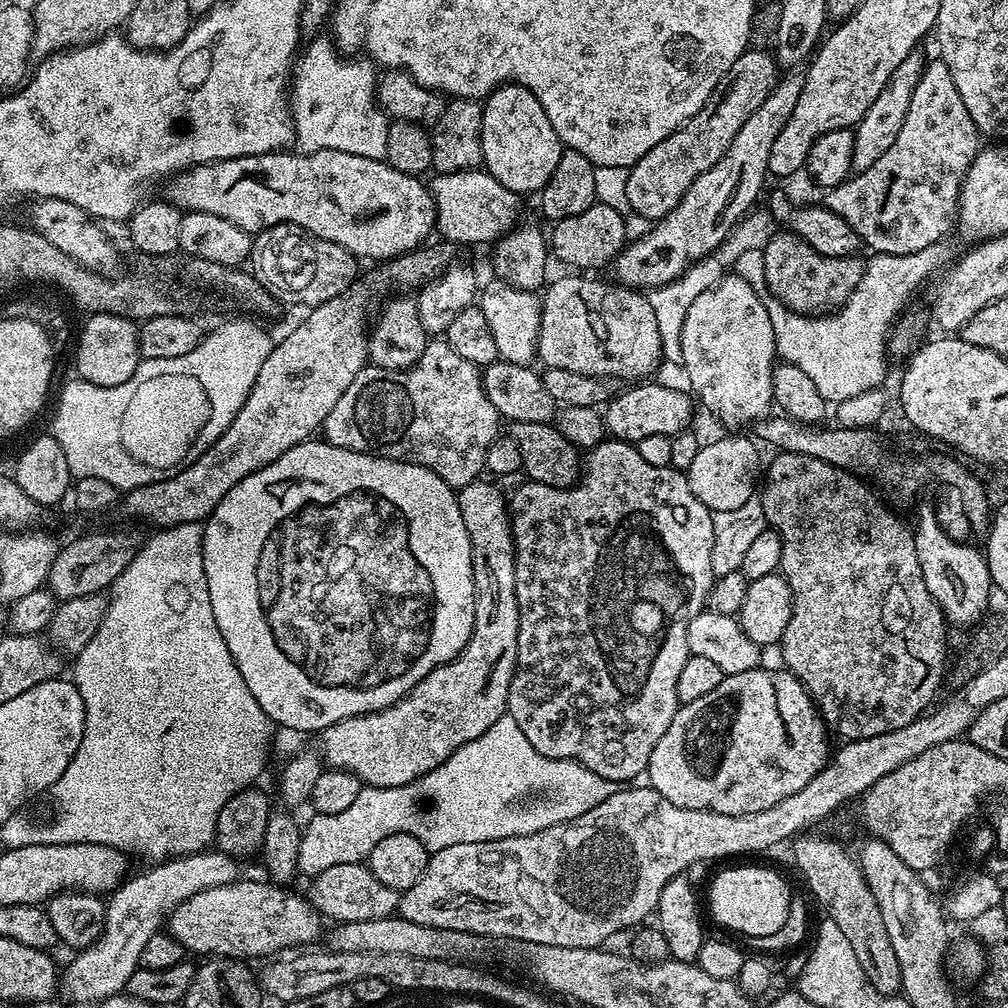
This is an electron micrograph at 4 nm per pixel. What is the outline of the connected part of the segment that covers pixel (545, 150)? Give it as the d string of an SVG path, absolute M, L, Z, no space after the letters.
M501 84L486 97L482 107L484 113L480 141L484 155L483 167L499 184L506 186L512 192L539 193L554 174L562 153L560 139L554 126L550 126L550 118L546 118L546 110L542 110L542 102L538 102L538 98L534 98L534 94L530 94L530 90L526 90L520 84Z

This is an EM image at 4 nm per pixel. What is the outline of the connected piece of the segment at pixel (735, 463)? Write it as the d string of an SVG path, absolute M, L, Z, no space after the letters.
M728 434L721 440L701 443L698 454L694 457L686 475L690 482L690 490L694 490L694 498L702 502L711 512L736 510L754 496L758 488L756 471L761 471L760 452L755 439L747 440L740 434Z

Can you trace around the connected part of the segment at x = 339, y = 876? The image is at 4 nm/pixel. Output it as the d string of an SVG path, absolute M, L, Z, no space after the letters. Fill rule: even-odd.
M363 863L343 864L342 866L330 866L330 870L322 870L316 876L311 877L312 889L306 892L307 899L311 900L312 907L320 913L321 917L332 919L332 922L362 922L370 918L386 918L393 915L399 909L401 893L396 892L383 882L378 882L374 874Z

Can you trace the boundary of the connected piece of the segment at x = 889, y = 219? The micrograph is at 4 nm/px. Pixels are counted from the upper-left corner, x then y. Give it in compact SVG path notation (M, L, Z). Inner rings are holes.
M939 58L927 61L920 81L910 98L910 106L894 144L869 169L857 171L844 183L823 193L822 204L838 214L861 236L863 243L876 252L918 254L934 242L945 239L954 228L960 211L960 187L982 147L982 133L976 129L946 62Z

